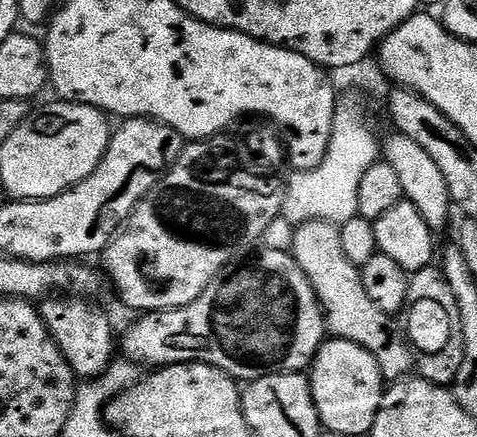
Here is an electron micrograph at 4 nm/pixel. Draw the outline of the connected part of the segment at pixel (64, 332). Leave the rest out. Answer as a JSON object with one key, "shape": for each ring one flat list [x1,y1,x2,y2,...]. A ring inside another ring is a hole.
{"shape":[[51,296,41,306,43,319,51,335,61,348,76,379,79,380,90,380,101,376,101,372,105,372,105,368,117,354,117,338,115,342,111,322,91,302,94,301,83,296]]}

